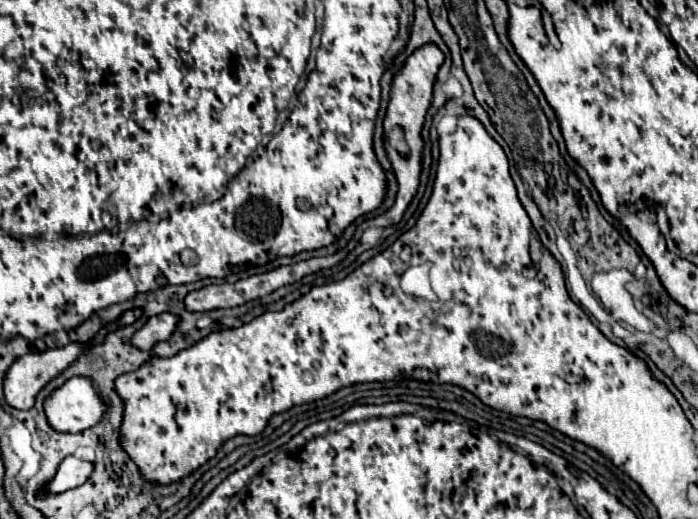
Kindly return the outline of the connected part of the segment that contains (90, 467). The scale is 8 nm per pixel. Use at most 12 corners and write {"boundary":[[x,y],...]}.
{"boundary":[[68,456],[60,464],[50,492],[82,486],[94,462]]}

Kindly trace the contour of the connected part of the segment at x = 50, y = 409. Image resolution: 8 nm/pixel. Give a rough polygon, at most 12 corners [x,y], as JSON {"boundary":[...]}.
{"boundary":[[76,376],[44,402],[60,432],[96,426],[108,412],[94,380]]}

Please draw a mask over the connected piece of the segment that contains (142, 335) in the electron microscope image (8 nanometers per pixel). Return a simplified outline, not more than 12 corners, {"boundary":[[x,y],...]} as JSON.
{"boundary":[[172,312],[152,316],[132,344],[152,350],[156,342],[170,340],[180,316]]}

